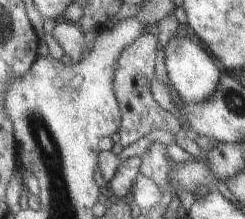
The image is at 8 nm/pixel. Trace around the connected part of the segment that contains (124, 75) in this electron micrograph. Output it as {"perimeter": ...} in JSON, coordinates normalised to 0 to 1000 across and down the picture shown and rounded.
{"perimeter":[[[624,137],[596,142],[584,160],[563,160],[539,196],[522,196],[465,279],[457,425],[490,516],[490,575],[478,607],[498,676],[612,612],[629,589],[669,594],[702,621],[731,598],[727,543],[702,516],[653,498],[612,425],[612,379],[633,352],[629,274],[641,201],[645,178]]]}

